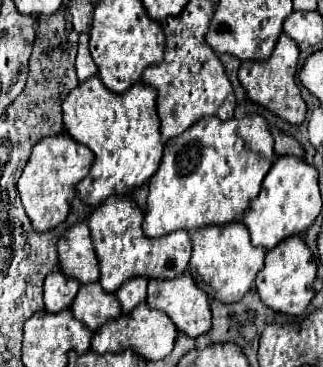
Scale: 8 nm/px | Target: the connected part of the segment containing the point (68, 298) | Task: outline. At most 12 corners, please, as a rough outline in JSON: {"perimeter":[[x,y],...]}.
{"perimeter":[[62,271],[44,279],[48,313],[70,309],[80,283]]}

